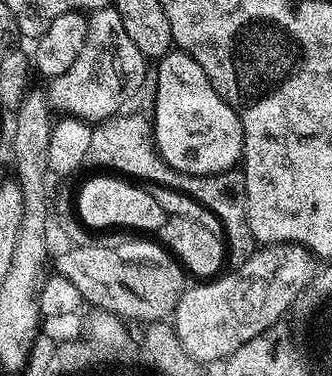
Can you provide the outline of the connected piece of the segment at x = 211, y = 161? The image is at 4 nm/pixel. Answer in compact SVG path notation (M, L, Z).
M173 49L163 55L156 67L156 115L154 114L154 134L156 150L171 167L191 175L217 175L233 170L244 158L244 134L238 121L238 113L218 97L210 77L202 73L202 65L194 61L184 51Z

